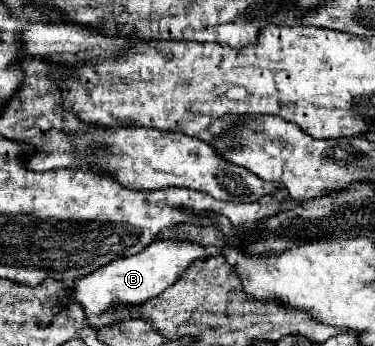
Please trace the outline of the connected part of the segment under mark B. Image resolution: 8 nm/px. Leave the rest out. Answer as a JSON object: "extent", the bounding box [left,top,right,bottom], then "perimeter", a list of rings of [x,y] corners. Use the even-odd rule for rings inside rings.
{"extent":[57,240,205,316],"perimeter":[[[155,240],[139,254],[133,254],[129,258],[113,260],[107,266],[97,268],[89,276],[83,276],[73,282],[73,286],[67,288],[67,302],[59,302],[57,310],[67,308],[67,304],[79,304],[85,310],[85,316],[89,314],[105,314],[113,312],[119,304],[123,306],[139,306],[151,298],[157,298],[165,288],[171,286],[197,258],[205,258],[203,246],[197,244],[183,244],[173,240]]]}

